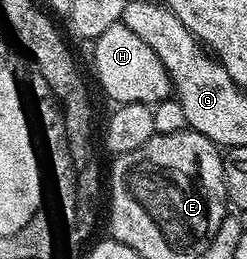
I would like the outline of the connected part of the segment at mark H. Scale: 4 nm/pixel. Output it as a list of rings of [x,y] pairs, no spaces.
[[[121,24],[108,28],[93,43],[94,70],[98,73],[98,82],[102,90],[111,98],[111,103],[145,102],[157,104],[165,98],[171,97],[172,83],[160,56],[136,36],[136,32],[128,32],[128,28]]]

